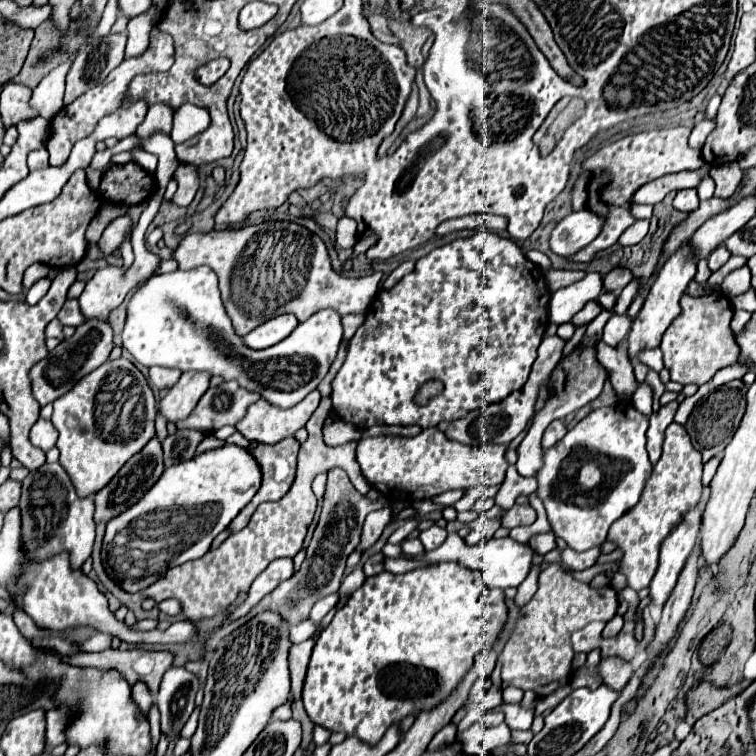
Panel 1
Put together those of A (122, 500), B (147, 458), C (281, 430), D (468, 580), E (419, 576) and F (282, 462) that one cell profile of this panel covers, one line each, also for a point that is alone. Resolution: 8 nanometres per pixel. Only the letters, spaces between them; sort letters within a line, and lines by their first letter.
A B
C
D E
F

